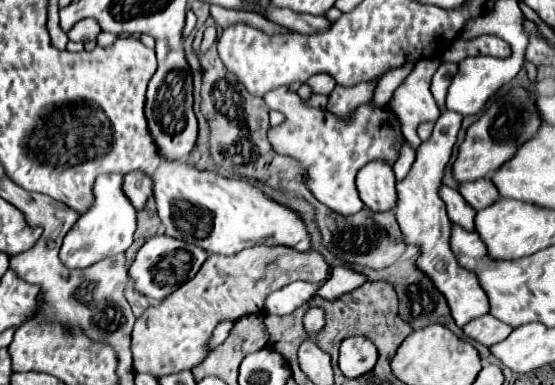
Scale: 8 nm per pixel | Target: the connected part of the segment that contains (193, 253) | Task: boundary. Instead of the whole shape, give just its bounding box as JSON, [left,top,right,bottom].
[129,236,207,300]

